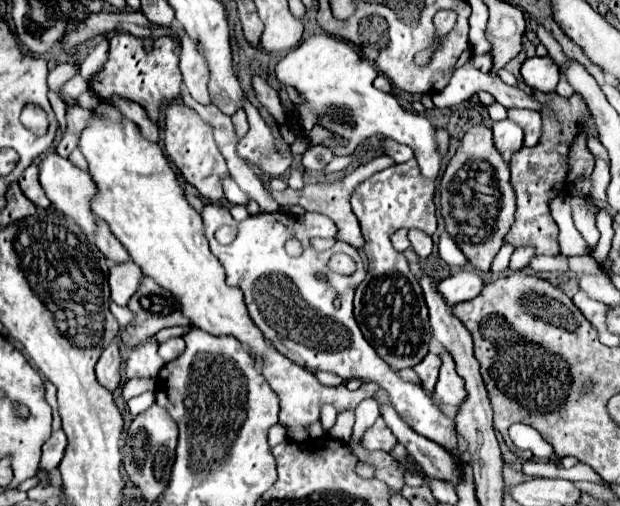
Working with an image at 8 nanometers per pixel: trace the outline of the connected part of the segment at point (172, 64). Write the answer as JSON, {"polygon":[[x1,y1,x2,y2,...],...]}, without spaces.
{"polygon":[[118,33,110,39,110,59,106,61,104,69,92,77,90,87,94,89,96,95,100,95,100,99,118,95,136,101,146,109,152,121,158,121,160,107,164,103,178,99,182,89,182,73,178,67,178,57,176,41,172,37,158,37,154,41,152,53,146,53,142,39,126,33]]}

